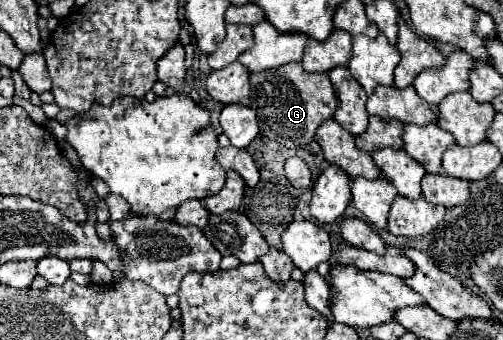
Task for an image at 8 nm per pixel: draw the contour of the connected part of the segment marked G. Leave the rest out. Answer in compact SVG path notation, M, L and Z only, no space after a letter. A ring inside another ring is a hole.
M298 61L262 73L252 73L250 91L250 107L256 111L262 135L288 149L300 149L312 143L318 123L330 119L338 103L328 73L306 73Z

